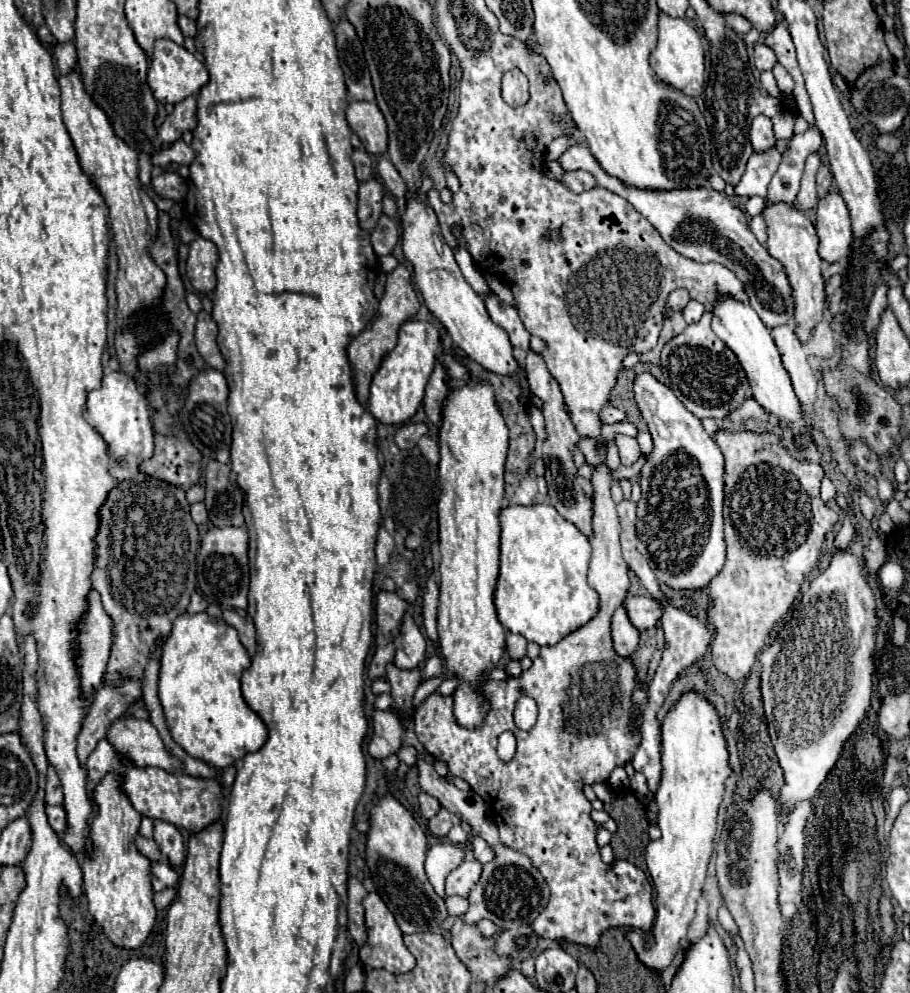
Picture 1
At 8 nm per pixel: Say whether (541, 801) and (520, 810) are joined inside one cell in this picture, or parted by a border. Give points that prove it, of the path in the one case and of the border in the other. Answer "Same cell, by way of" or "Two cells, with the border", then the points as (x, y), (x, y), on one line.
Same cell, by way of (537, 796)

